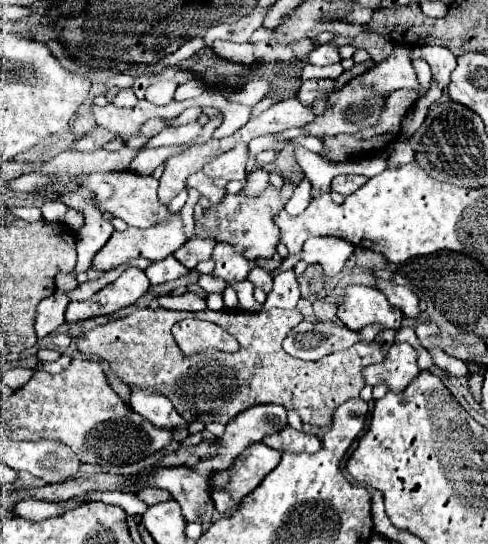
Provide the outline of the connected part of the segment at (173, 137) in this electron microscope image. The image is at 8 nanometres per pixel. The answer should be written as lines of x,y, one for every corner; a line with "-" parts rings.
188,123
182,127
166,127
162,133
158,133
156,137
148,139
148,143
144,145
144,149
148,147
162,147
162,145
178,145
178,143
186,143
190,139
194,139
200,133
202,125
200,123

